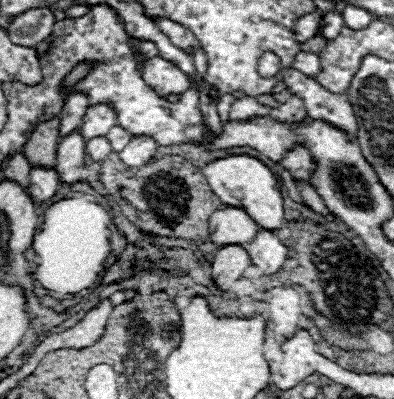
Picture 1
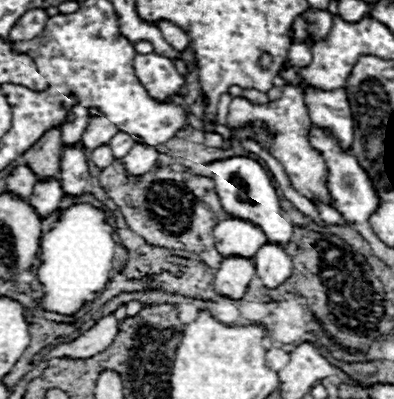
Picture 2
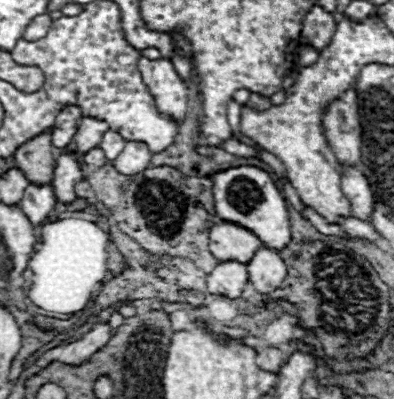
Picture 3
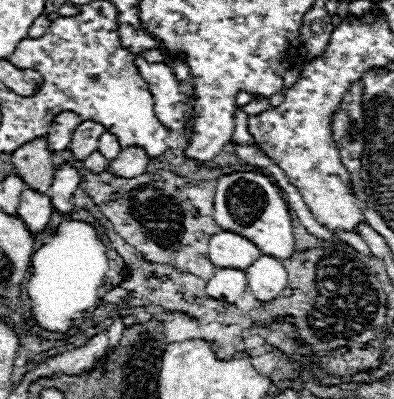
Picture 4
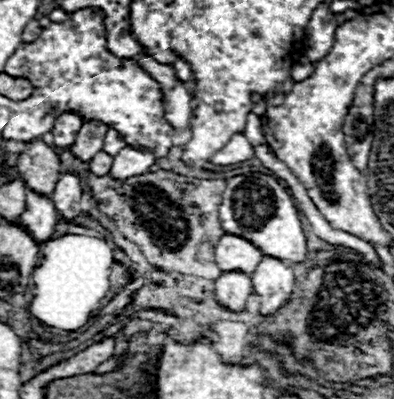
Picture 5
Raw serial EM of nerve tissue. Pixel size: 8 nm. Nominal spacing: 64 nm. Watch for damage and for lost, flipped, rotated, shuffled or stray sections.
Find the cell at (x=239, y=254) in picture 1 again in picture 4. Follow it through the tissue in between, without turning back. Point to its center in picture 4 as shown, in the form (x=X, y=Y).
(x=228, y=285)

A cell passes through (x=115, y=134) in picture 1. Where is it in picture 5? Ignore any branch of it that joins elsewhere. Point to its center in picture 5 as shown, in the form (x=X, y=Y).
(x=114, y=144)

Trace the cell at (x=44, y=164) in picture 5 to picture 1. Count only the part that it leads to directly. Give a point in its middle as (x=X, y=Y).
(x=41, y=149)

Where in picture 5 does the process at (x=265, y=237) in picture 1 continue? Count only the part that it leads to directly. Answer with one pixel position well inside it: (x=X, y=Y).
(x=274, y=281)

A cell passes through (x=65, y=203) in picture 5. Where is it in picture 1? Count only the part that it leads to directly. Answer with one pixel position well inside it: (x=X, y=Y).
(x=72, y=151)

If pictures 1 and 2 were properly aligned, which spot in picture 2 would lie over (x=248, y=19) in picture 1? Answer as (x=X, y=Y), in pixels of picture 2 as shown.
(x=242, y=16)

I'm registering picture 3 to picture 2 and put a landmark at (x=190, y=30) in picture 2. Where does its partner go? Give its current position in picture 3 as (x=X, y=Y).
(x=196, y=33)

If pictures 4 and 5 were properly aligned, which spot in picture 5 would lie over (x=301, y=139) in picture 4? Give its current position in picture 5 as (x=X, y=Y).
(x=308, y=135)

